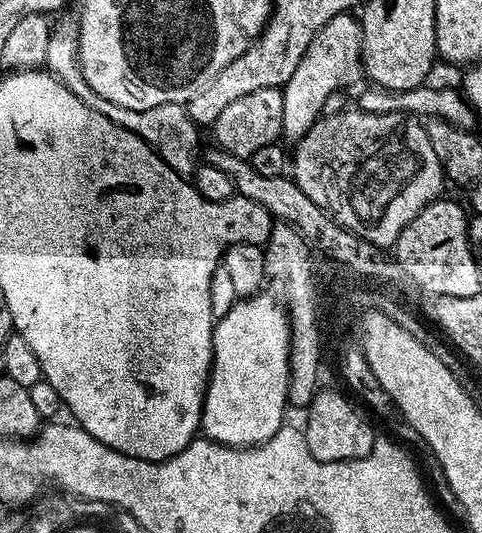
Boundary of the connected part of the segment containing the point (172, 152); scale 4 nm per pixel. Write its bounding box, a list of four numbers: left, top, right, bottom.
[44,34,200,177]

